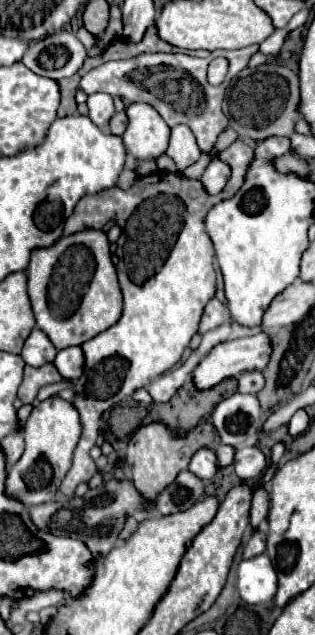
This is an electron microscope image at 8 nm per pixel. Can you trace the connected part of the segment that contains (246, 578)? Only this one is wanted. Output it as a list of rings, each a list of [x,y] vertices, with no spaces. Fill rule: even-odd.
[[[266,553],[242,561],[238,567],[238,591],[250,605],[270,603],[276,595],[278,577]]]

